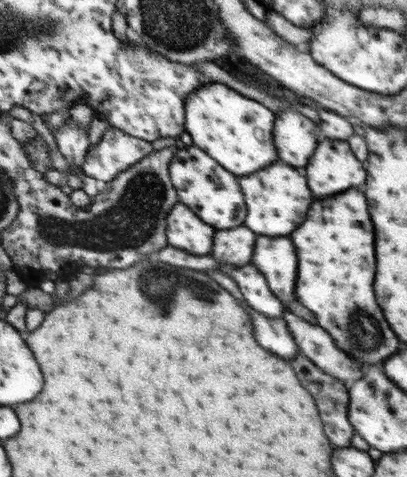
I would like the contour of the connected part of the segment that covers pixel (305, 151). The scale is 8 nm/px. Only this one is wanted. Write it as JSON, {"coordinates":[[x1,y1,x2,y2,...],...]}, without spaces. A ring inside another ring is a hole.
{"coordinates":[[294,109,278,113,278,153,282,153,282,161,304,167,316,147,316,133,318,127]]}

